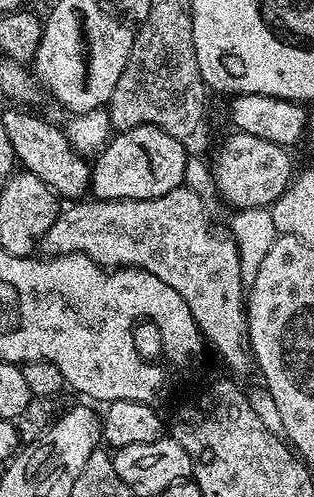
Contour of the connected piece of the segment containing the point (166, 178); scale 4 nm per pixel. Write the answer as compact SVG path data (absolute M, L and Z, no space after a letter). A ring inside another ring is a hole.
M136 126L127 132L117 133L101 152L97 153L92 164L89 191L99 200L154 199L183 187L186 180L186 147L183 141L163 128L156 126Z

